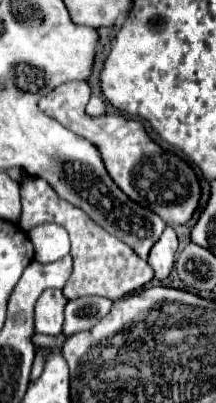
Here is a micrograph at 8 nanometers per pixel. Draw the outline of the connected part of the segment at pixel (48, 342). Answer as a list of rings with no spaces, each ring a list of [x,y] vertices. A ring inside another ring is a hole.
[[[31,335],[31,341],[35,347],[55,347],[55,349],[61,349],[61,345],[65,343],[65,335],[57,335],[57,337],[51,337],[51,335]]]

